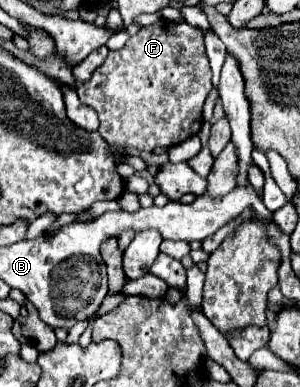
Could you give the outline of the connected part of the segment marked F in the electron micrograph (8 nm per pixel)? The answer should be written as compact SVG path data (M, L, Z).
M158 19L156 23L142 27L132 35L126 45L114 53L108 53L106 61L94 71L88 83L76 87L80 101L92 107L100 117L100 135L126 149L154 151L156 147L172 147L184 139L196 135L202 127L202 105L212 89L210 65L204 51L204 33L188 23L172 23Z

